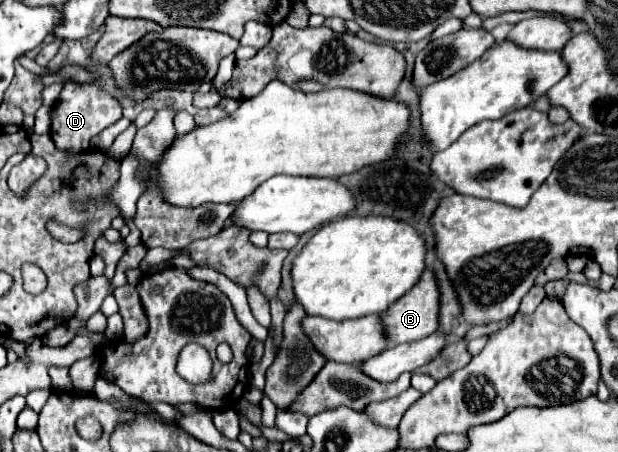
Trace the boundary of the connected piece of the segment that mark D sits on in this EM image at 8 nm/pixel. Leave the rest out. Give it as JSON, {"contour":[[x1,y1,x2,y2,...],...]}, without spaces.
{"contour":[[66,82,60,92,60,98,52,106,50,136,58,150,80,152,80,150,90,148,92,136,96,136,104,128,116,124,120,118,122,118,122,106,110,92,106,92,98,84,70,84,70,82]]}

